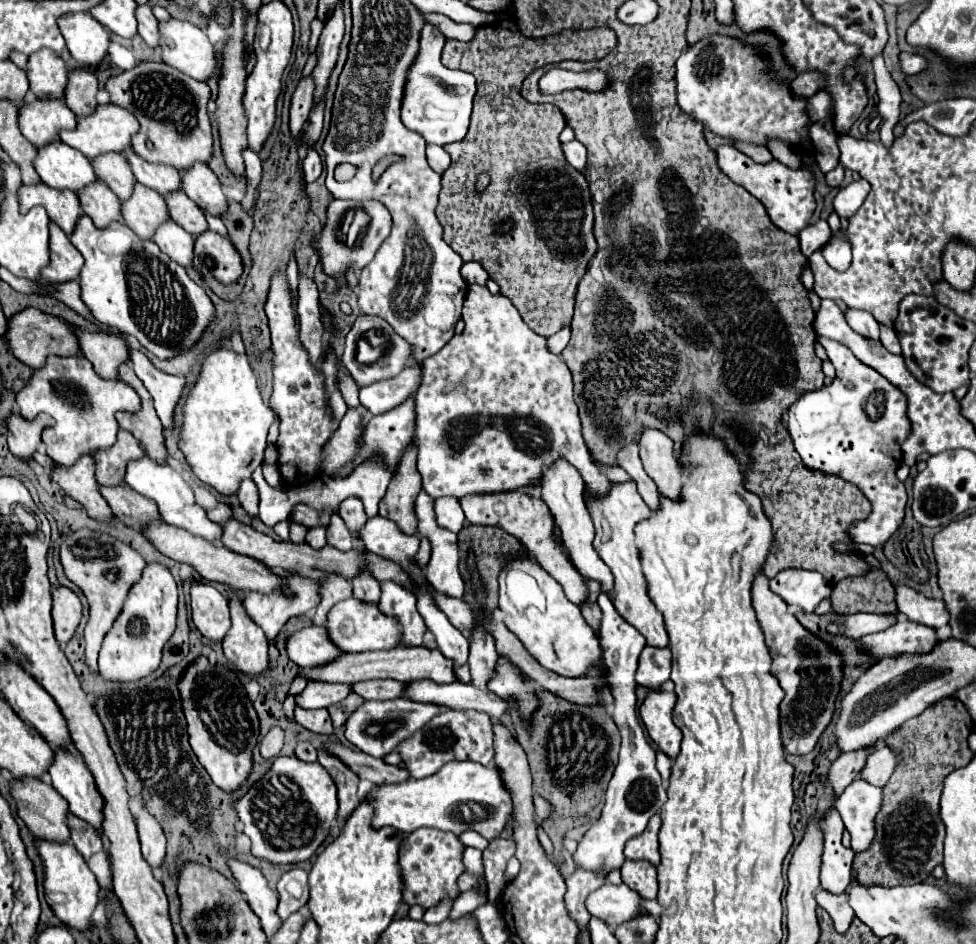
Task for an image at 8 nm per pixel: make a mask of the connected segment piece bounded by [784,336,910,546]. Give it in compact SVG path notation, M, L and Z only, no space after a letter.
M823 336L818 338L818 342L834 364L836 376L830 386L808 392L808 404L806 394L802 394L788 408L784 424L806 468L840 476L842 480L856 484L872 502L870 516L852 522L846 530L850 540L856 544L884 546L902 524L908 500L904 484L896 478L896 470L902 464L900 446L910 434L906 396L902 396L902 392L898 392L898 388L894 388L884 376L856 360L846 346Z

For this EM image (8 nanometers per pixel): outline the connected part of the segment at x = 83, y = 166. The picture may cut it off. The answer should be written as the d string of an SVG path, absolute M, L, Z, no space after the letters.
M54 140L44 148L38 148L34 168L44 184L58 190L66 188L78 192L86 184L98 180L94 176L90 160L82 152L70 148L68 144L62 144L60 140Z

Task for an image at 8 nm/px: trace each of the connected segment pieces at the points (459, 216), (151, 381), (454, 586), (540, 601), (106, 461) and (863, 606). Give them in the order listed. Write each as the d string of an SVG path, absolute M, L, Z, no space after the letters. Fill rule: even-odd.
M514 20L498 22L496 26L478 28L472 42L446 40L442 50L442 64L446 68L458 68L470 72L476 78L478 94L474 96L474 110L470 130L464 140L446 144L444 150L452 158L452 166L442 174L442 190L436 206L436 216L444 226L446 244L460 254L462 260L480 262L490 278L500 286L500 294L510 298L522 312L528 326L550 338L558 330L570 324L574 310L574 296L578 282L582 280L590 258L596 252L596 240L592 234L592 196L586 178L564 162L560 148L560 132L566 126L562 112L552 104L530 104L522 98L520 86L524 78L546 64L558 64L562 60L602 60L616 46L616 36L610 28L594 30L562 30L546 38L526 38L518 32ZM478 172L490 174L492 182L482 196L474 192L474 180ZM496 250L502 252L500 260L492 260Z
M130 348L130 356L128 362L132 364L136 376L144 382L146 390L150 392L150 396L154 398L154 408L158 418L162 420L162 424L166 428L172 426L172 414L174 414L174 406L182 394L182 388L186 384L184 376L172 376L172 374L164 374L160 372L148 358L144 352Z
M420 490L416 502L414 502L414 512L416 512L416 518L418 518L418 530L424 538L430 540L430 546L432 546L432 556L430 556L430 562L424 570L424 576L426 580L430 582L430 586L446 596L452 596L452 598L462 598L462 592L464 592L464 580L460 576L460 570L458 570L458 560L460 560L460 554L458 554L458 538L457 534L452 533L442 527L436 522L436 516L434 516L434 498L428 496L424 490Z
M514 558L508 568L500 574L500 608L504 612L504 624L520 638L520 642L526 646L526 650L548 670L560 674L560 676L588 676L592 668L598 668L602 664L602 650L598 646L598 636L594 630L586 624L580 608L572 604L558 582L552 580L552 576L542 570L538 562L532 558Z
M120 428L118 430L118 440L114 442L112 448L96 450L92 454L92 458L96 462L96 480L98 480L98 484L106 484L106 486L122 484L126 462L130 462L130 460L134 460L142 454L144 452L142 452L138 440L128 430Z
M870 570L866 576L840 580L834 584L830 600L834 614L898 614L894 586L882 570Z

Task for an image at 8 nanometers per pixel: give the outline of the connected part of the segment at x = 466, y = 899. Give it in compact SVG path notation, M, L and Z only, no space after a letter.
M462 892L462 896L454 902L452 912L450 912L450 920L458 920L464 914L472 912L474 908L478 908L478 904L484 904L484 900L478 900L478 896L474 896L474 892Z

